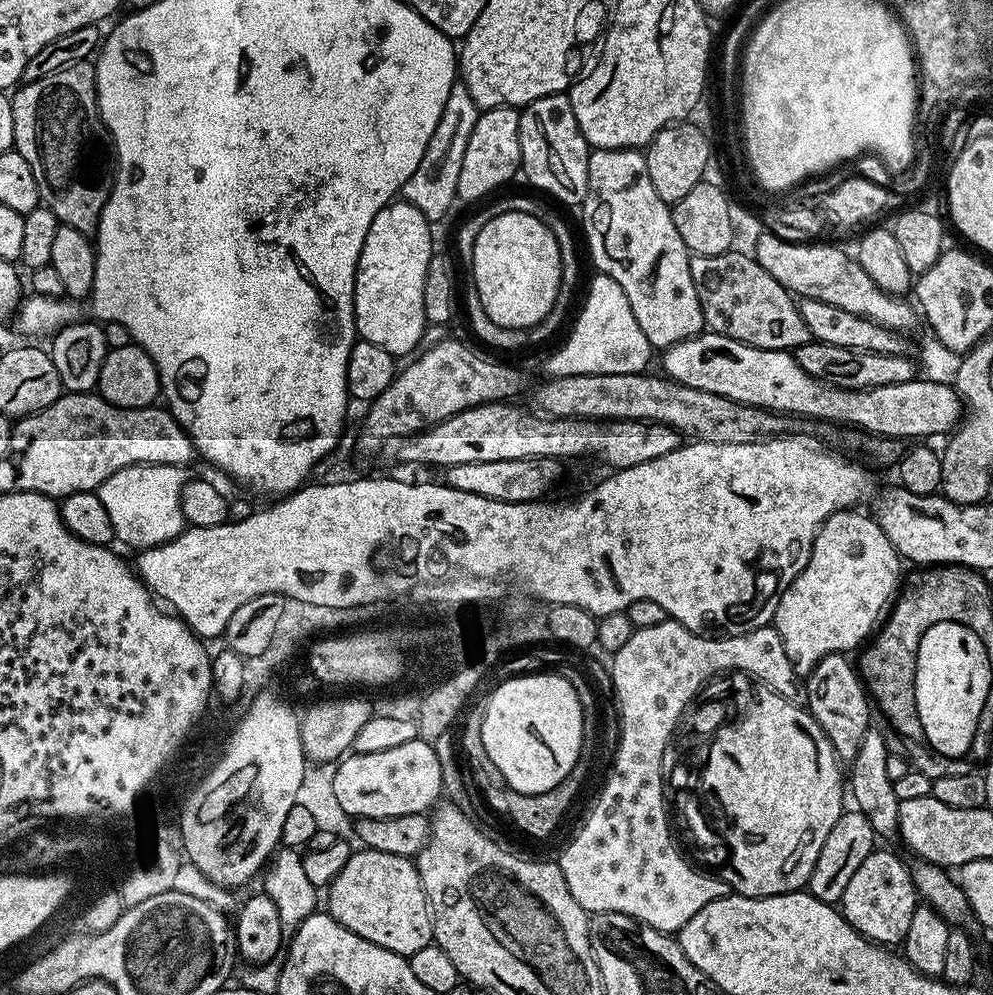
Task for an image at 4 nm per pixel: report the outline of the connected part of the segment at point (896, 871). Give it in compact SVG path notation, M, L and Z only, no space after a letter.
M872 851L866 862L858 866L838 904L845 918L869 942L881 946L900 946L906 938L906 930L910 930L910 921L918 906L918 893L912 881L911 867L907 863L904 865L894 853L880 851Z

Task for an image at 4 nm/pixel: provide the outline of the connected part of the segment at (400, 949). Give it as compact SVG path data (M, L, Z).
M364 848L353 851L326 889L326 911L339 924L405 958L433 943L432 913L422 890L415 863L407 856L382 854L382 850Z

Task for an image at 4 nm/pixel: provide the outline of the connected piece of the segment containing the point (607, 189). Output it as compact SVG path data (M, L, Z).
M598 148L588 153L588 193L582 205L584 211L584 236L588 239L588 252L592 255L592 260L596 263L595 271L604 273L610 278L618 282L625 291L630 302L630 309L633 310L638 325L642 328L642 332L646 334L653 349L663 350L674 346L678 342L688 340L691 336L699 336L705 331L706 325L704 315L702 314L702 306L698 302L698 290L694 290L694 278L690 278L690 253L686 242L682 242L682 234L678 234L678 226L674 226L674 218L669 201L663 200L658 194L658 190L654 190L654 182L650 182L650 170L648 169L648 157L643 151L634 148L619 148L618 150L606 150Z

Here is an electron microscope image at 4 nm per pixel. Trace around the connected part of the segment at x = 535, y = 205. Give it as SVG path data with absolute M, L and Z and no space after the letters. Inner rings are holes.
M512 196L510 198L500 200L470 217L461 226L456 236L456 248L459 256L464 260L464 263L471 263L473 258L474 242L477 240L479 231L486 226L486 222L490 222L491 218L498 217L499 214L510 212L533 214L533 216L538 218L540 221L545 222L546 226L550 227L551 232L555 236L555 240L559 244L560 264L563 266L563 272L560 275L558 296L555 298L554 306L550 308L549 314L546 314L546 318L544 318L542 322L536 324L535 327L527 331L529 343L531 345L540 344L552 337L556 330L561 326L566 316L566 312L576 286L576 280L578 278L578 260L576 258L574 238L567 224L552 209L544 206L542 203L536 202L534 199L528 196Z

